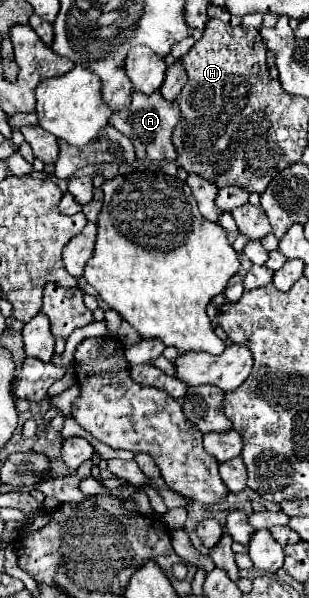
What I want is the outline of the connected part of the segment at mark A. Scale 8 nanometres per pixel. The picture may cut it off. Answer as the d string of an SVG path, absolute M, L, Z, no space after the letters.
M139 91L133 93L133 101L131 107L123 109L123 111L115 111L111 115L109 125L113 125L117 131L123 131L123 135L127 135L135 147L137 159L141 161L175 161L175 147L171 145L171 133L173 127L179 121L179 107L177 103L169 103L163 101L161 93L155 91L153 95L143 95Z

